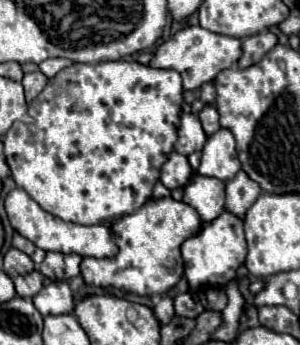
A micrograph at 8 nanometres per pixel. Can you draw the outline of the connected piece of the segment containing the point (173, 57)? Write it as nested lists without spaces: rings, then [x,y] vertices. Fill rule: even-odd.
[[[186,26],[180,32],[176,32],[168,42],[156,48],[154,60],[150,66],[154,68],[172,68],[180,72],[184,80],[184,90],[196,90],[204,82],[212,82],[214,76],[226,68],[236,66],[238,58],[242,56],[242,42],[232,36],[222,36],[210,30],[204,30],[200,26]]]

